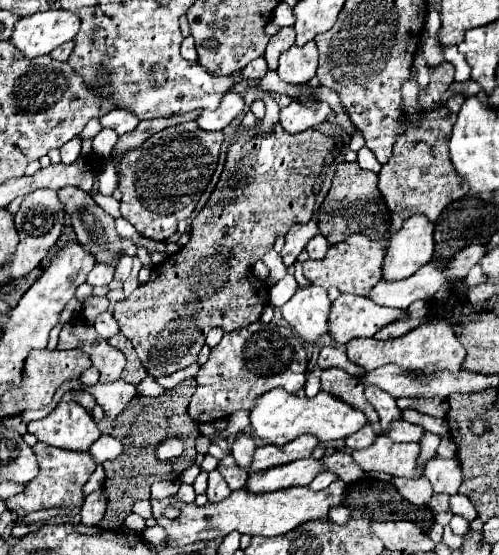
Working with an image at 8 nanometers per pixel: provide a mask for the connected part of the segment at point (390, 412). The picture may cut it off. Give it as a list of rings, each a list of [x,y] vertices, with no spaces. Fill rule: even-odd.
[[[366,387],[364,395],[366,395],[368,403],[372,403],[372,407],[378,411],[380,425],[384,431],[390,427],[390,421],[400,419],[400,409],[396,407],[396,399],[390,393],[386,393],[378,387]]]

